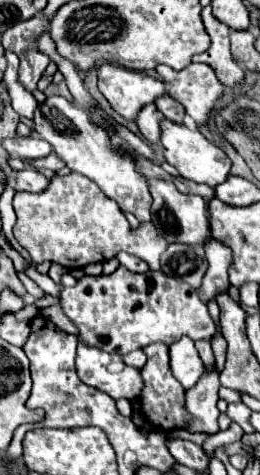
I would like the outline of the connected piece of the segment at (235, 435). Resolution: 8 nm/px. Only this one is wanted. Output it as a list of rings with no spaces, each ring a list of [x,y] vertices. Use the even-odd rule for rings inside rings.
[[[232,422],[225,431],[219,431],[215,435],[208,437],[202,448],[209,458],[212,458],[217,447],[239,441],[243,435],[243,429],[237,423]]]

